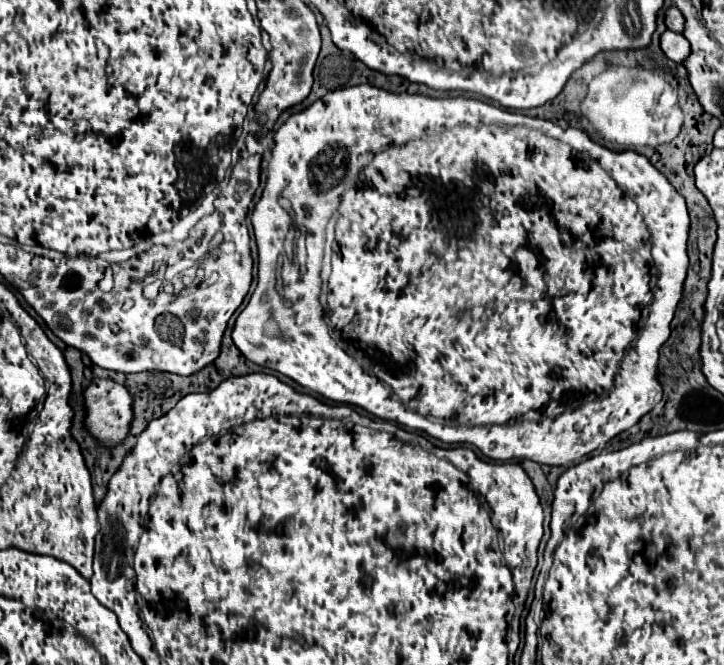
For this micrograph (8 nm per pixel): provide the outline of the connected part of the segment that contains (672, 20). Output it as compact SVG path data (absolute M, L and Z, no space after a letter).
M671 5L671 7L665 11L665 25L667 25L667 29L681 33L681 31L683 31L683 21L685 21L685 19L683 19L681 11L679 11L675 5Z

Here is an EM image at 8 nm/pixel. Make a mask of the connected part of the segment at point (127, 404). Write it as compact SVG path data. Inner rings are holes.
M95 379L83 395L87 405L87 429L103 445L117 445L127 435L133 417L129 391L111 379Z

